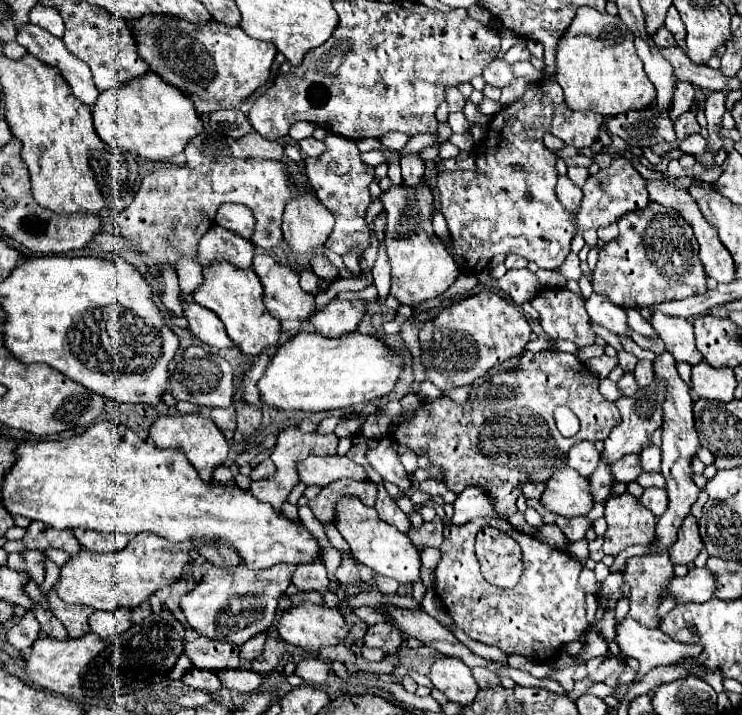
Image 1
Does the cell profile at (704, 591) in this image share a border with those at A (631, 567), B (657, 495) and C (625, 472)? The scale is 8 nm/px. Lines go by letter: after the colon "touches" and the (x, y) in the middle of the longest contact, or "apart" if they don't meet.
A: touches (666, 585)
B: apart
C: apart

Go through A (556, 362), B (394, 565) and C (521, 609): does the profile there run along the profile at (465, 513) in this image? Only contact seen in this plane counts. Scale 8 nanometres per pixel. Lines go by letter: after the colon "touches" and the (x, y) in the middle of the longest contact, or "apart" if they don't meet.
A: touches (487, 495)
B: apart
C: touches (470, 520)

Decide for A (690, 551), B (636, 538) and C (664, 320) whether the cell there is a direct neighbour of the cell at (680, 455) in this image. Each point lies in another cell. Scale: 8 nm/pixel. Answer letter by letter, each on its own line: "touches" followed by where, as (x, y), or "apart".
A: touches (677, 532)
B: touches (655, 527)
C: touches (671, 354)

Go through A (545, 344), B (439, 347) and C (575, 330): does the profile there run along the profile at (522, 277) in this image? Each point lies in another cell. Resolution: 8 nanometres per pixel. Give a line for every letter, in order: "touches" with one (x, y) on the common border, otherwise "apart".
A: apart
B: touches (502, 294)
C: touches (535, 294)

